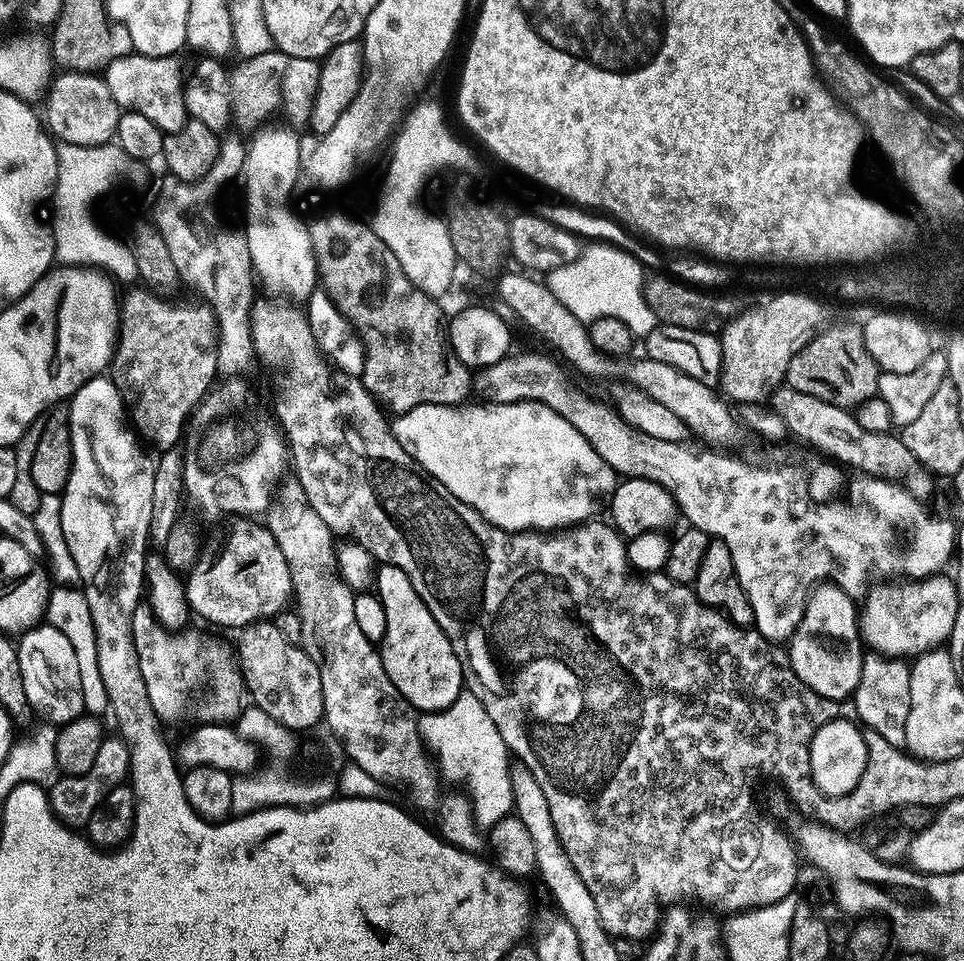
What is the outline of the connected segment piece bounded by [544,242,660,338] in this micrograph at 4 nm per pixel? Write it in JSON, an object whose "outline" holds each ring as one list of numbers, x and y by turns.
{"outline":[[603,242,591,246,591,250,589,247,571,267,549,271,544,283,580,322,591,324,604,317,612,317,624,322,633,337,649,337,660,323,656,311,648,302,646,280,644,282,645,266,623,248]]}

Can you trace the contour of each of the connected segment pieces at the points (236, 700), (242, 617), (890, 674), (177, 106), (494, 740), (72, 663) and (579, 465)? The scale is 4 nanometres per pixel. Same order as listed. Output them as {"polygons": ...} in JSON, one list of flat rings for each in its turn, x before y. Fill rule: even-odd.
{"polygons":[[[147,602,140,603,134,610,132,638,138,670,142,672,146,694,150,694,150,706,154,706,161,721,168,722,180,715,193,698,196,702,204,702,200,712,205,721,232,722,240,712,240,699,246,696,243,675,239,667,228,665,224,656,216,656,212,660,212,652,204,645,203,638,192,631,175,634,163,628]],[[263,523,240,524,228,536,220,557,209,568,195,567,186,578,188,607,204,620,239,630,257,620,272,620,293,599,290,566]],[[865,651,860,675,860,687,855,693,856,708,864,728,873,728,895,748,904,748,906,742,906,714,910,714,911,667,903,659,884,656,881,652]],[[133,54,110,62,102,77,121,110,143,114,164,133,177,132,190,118,180,93,180,64,176,56,142,56]],[[469,690,440,712,429,712,422,720,422,735,431,753,438,759,438,768,452,780,466,780,472,811,481,825,496,824,514,808,512,772,508,768,510,753,500,727,492,721,491,711]],[[47,622,29,628,19,637,16,653,22,670,22,690,26,690,26,702,33,713,41,712,42,717,50,718,53,725,63,726,85,711,77,655,61,630]],[[519,400,513,404,472,403,467,403,465,406,457,406,455,404,423,404,422,406,414,406,409,412,399,413,395,417,396,420,393,419,391,421,390,427,393,434,398,438,402,450,406,450,406,454,416,457,420,467,425,472,429,472,438,482,442,482,442,486,446,486,446,490,450,490,450,494,454,494,454,498,458,498,470,505,474,510,478,510,478,514,485,516,494,526,498,526,507,532,559,530,589,519,595,513,592,511,595,510,596,503,603,496,605,499,611,493,614,487,614,473,608,467,608,463,596,453,594,446,590,446,590,442,586,438,582,438,582,434,578,434,578,430,574,430,574,426,570,426,570,422,566,422,566,418,562,418,562,414,550,410,550,406,539,404,533,400]]]}

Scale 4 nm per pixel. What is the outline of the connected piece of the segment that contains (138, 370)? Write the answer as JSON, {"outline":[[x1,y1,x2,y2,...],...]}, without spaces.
{"outline":[[129,287,125,291,129,292,122,296,118,304,120,326,116,333,116,347,112,349,110,379,116,383,124,398,135,431,149,445,152,443,160,448,172,448,176,444,177,447,185,435,186,425,197,404,207,396,217,379,216,355,220,346,220,327,211,305,207,302,175,304,172,300,163,300,160,297,163,295,147,287,136,287]]}

